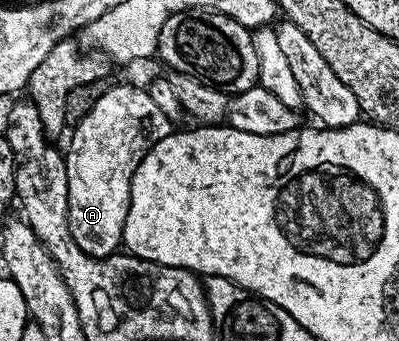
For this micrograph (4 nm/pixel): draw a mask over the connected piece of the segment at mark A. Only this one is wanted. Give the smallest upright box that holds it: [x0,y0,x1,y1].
[64,84,174,257]

